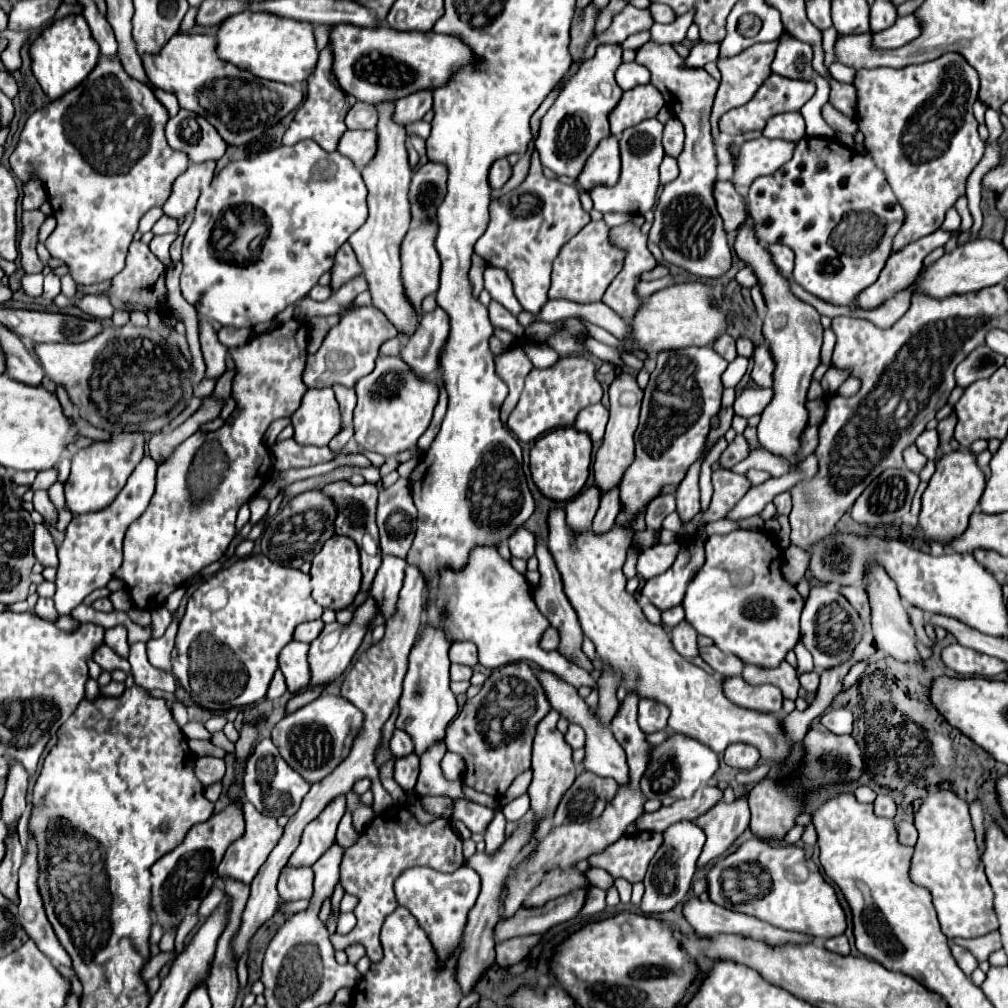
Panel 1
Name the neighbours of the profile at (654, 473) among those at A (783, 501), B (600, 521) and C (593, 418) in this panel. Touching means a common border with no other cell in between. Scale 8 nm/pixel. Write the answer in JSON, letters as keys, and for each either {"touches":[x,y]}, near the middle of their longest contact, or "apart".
{"A":"apart","B":{"touches":[619,505]},"C":"apart"}

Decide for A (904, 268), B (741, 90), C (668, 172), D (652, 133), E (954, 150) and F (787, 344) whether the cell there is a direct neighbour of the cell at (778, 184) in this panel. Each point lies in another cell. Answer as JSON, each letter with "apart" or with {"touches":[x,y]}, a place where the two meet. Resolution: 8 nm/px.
{"A":{"touches":[875,280]},"B":"apart","C":"apart","D":"apart","E":{"touches":[892,192]},"F":{"touches":[755,229]}}

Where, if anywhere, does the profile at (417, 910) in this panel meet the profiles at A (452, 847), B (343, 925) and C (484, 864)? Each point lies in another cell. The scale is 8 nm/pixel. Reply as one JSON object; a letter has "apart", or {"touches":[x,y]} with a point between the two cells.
{"A":{"touches":[394,883]},"B":"apart","C":{"touches":[473,904]}}

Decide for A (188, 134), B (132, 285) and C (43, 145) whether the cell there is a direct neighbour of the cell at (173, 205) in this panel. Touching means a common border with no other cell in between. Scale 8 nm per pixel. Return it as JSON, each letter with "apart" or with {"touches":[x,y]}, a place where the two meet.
{"A":{"touches":[203,160]},"B":"apart","C":{"touches":[172,184]}}

